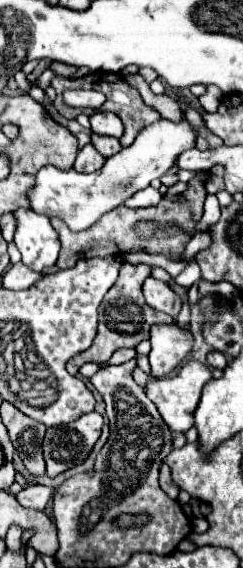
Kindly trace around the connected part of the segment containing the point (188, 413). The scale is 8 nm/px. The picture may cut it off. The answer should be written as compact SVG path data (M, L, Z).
M196 360L188 362L182 366L182 370L174 378L160 378L160 380L150 380L146 384L146 394L148 398L156 404L162 420L168 424L172 432L186 432L192 426L192 412L196 410L196 404L200 400L202 386L212 380L212 372L206 364L200 364Z

